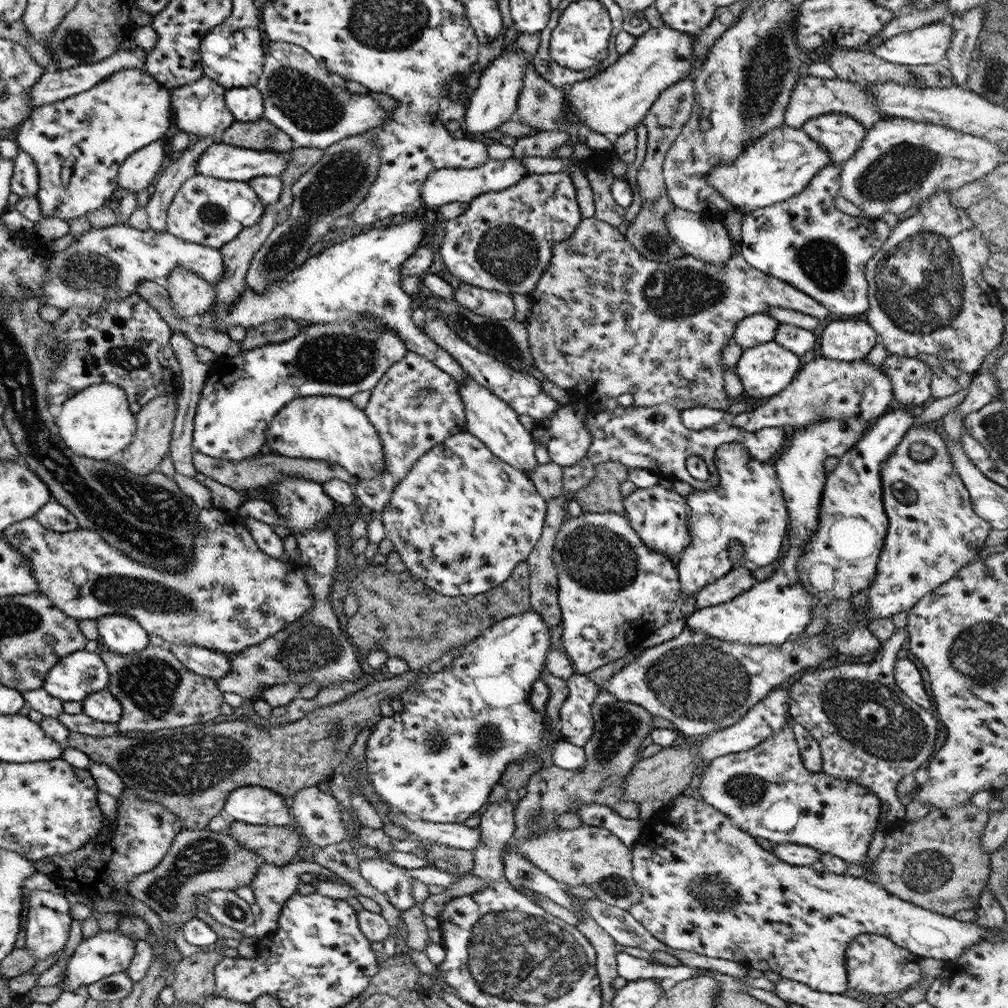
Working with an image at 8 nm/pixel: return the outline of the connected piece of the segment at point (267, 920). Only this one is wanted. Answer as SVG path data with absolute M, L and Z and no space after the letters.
M294 860L291 864L285 864L278 867L277 865L263 863L257 867L254 872L253 878L249 881L248 887L252 890L254 896L254 903L260 908L260 913L254 919L254 924L251 926L250 933L253 936L263 937L267 934L273 933L277 926L277 917L280 908L286 900L296 893L296 884L299 881L299 874L303 872L309 872L315 874L316 877L322 878L329 882L339 883L350 887L349 883L339 878L335 873L332 873L324 867L318 866L315 862L308 863L306 861L297 862Z

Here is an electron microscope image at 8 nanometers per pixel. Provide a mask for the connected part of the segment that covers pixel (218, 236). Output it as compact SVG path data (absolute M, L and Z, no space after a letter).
M192 175L174 194L166 212L165 231L184 242L219 249L243 228L258 221L264 205L245 182Z

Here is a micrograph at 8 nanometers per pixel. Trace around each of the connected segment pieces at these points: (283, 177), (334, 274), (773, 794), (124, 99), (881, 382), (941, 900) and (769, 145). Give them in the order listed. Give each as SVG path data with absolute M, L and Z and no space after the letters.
M297 147L289 150L288 155L289 166L277 177L281 182L278 202L281 207L286 209L292 201L291 185L299 180L323 156L323 149Z
M419 219L398 220L391 224L379 223L353 232L307 257L302 265L291 270L281 280L271 283L262 293L249 288L243 289L222 319L214 317L211 311L205 311L199 317L199 326L223 333L229 330L231 324L241 326L246 331L250 326L259 326L281 317L315 325L351 322L362 314L367 314L390 326L407 351L426 358L455 382L463 382L467 378L471 380L448 352L429 340L411 321L412 310L409 305L414 299L401 289L400 276L414 250L422 248L421 242L425 235Z
M789 721L781 726L781 731L765 738L757 746L713 758L705 763L699 770L701 781L697 786L702 801L730 818L731 824L739 827L739 830L753 838L765 838L773 844L808 846L821 853L834 854L847 865L859 865L867 856L867 846L874 828L887 815L880 800L866 786L839 780L823 772L809 772L803 766Z
M143 68L118 70L80 94L47 106L37 106L20 123L15 140L16 146L29 155L37 167L39 180L34 197L39 203L42 218L59 218L67 222L93 213L105 204L112 206L112 194L118 189L119 165L135 150L161 140L172 122L169 90L151 78Z
M821 357L805 363L778 394L759 401L759 406L756 402L749 411L726 416L725 422L745 432L773 427L786 433L823 419L859 417L871 424L892 407L892 402L889 377L867 359L843 362Z
M969 800L950 809L931 809L925 816L913 822L907 821L903 816L894 817L883 834L883 848L873 860L872 881L889 894L944 917L953 917L957 910L975 909L980 892L986 888L990 872L989 855L980 843L987 819L988 812L975 807Z
M777 126L763 138L751 142L740 152L735 162L723 162L707 174L707 183L722 194L723 200L730 202L736 211L749 212L774 205L776 202L800 193L823 166L832 164L823 148L811 141L800 129Z

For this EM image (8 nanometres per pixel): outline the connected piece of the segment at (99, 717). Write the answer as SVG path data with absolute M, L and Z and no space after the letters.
M106 689L88 694L80 703L82 714L92 720L116 725L121 718L119 702Z

